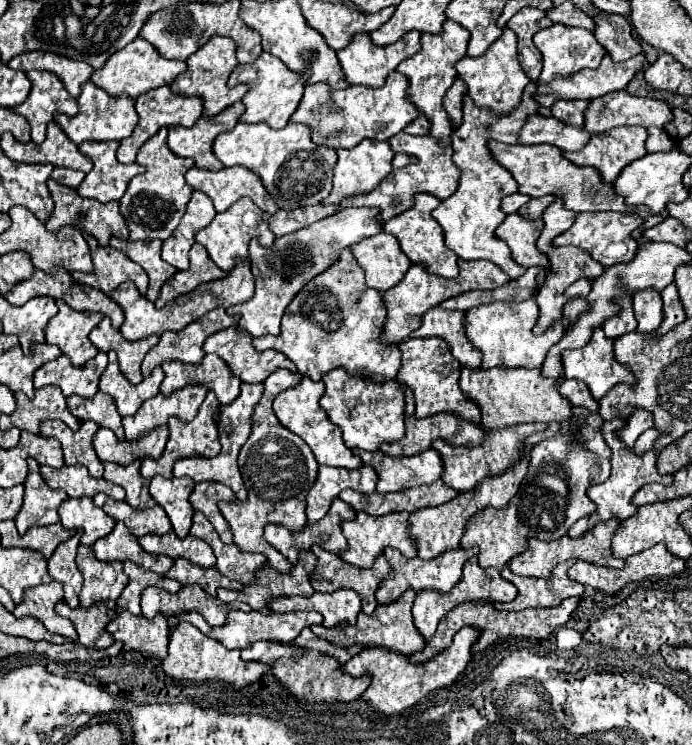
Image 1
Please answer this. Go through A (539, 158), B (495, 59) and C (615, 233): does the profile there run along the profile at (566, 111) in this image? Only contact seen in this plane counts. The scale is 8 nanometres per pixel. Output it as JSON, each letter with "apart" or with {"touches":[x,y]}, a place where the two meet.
{"A":"apart","B":"apart","C":"apart"}

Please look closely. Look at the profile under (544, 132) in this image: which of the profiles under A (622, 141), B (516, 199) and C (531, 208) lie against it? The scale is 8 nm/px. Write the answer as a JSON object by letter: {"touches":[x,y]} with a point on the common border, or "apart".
{"A":{"touches":[580,148]},"B":"apart","C":"apart"}

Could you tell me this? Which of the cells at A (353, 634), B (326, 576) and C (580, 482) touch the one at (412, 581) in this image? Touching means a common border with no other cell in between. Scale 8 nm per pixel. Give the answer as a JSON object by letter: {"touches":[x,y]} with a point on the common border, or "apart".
{"A":{"touches":[399,599]},"B":{"touches":[386,578]},"C":{"touches":[474,546]}}

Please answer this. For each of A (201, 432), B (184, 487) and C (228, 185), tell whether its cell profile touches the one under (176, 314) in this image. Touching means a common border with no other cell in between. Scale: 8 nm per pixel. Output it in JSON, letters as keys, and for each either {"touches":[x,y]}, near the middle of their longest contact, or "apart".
{"A":"apart","B":"apart","C":"apart"}

